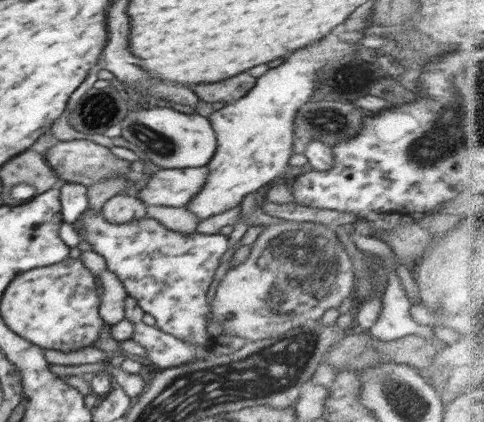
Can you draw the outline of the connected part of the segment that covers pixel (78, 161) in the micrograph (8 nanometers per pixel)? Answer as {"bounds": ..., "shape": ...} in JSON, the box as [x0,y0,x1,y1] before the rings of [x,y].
{"bounds":[45,140,138,187],"shape":[[[90,140],[59,142],[47,150],[45,156],[49,166],[58,174],[59,181],[82,184],[87,187],[112,176],[138,177],[129,167],[131,162],[117,157],[110,148]]]}

